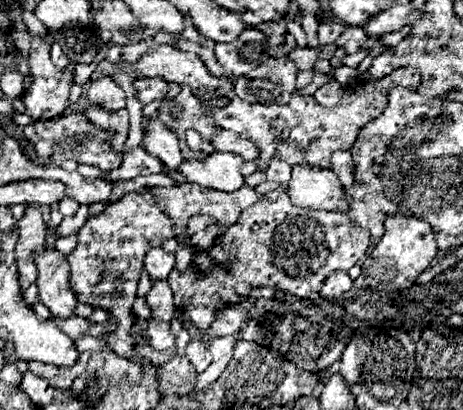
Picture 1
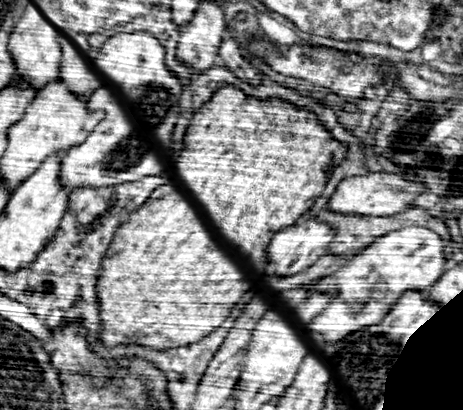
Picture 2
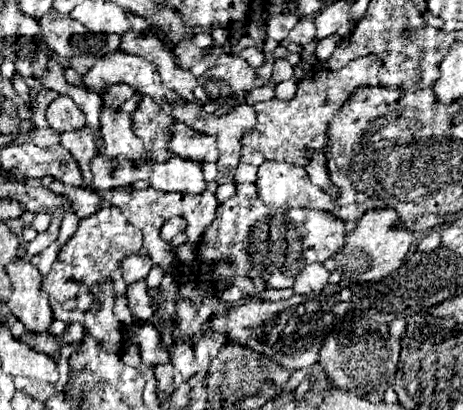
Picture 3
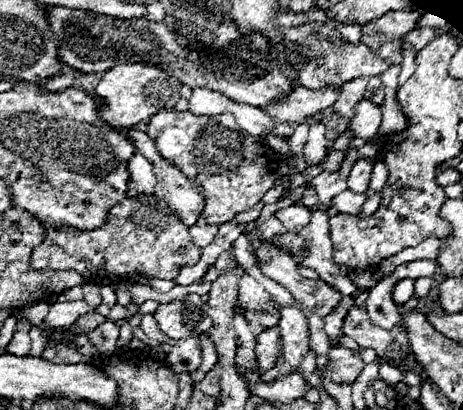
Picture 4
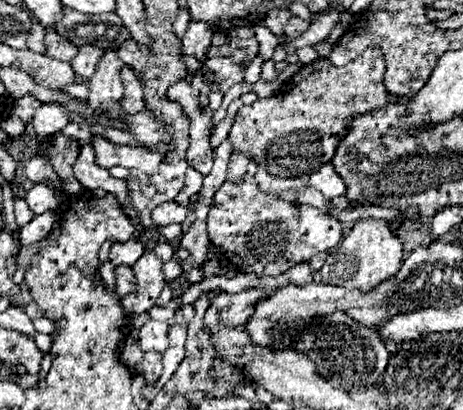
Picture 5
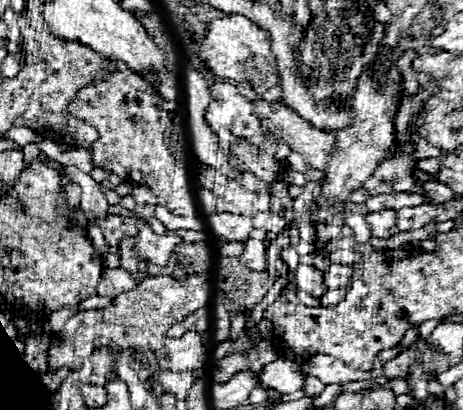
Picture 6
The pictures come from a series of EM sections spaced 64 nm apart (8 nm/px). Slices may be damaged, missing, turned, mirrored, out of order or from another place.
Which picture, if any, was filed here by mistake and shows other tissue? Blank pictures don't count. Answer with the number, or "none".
2

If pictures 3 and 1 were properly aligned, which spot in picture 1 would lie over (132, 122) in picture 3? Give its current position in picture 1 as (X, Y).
(170, 113)

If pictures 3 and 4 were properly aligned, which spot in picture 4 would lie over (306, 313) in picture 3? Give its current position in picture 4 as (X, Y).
(225, 74)

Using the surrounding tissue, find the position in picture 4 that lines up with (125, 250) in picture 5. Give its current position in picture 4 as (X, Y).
(347, 207)

